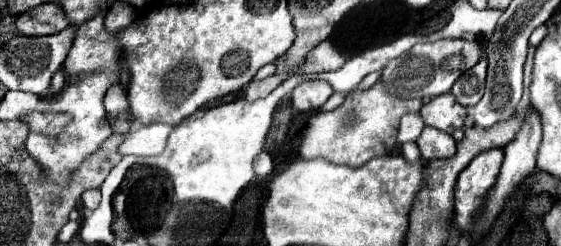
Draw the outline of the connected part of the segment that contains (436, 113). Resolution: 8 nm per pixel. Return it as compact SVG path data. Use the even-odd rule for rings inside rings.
M446 92L446 94L436 96L430 102L426 102L420 110L420 116L424 118L426 126L452 134L454 130L464 126L466 108L456 102L452 92Z

